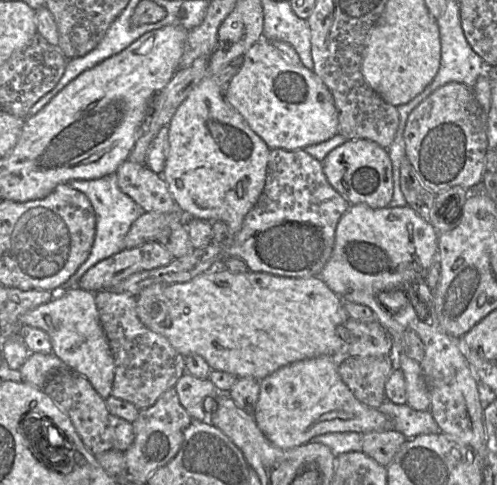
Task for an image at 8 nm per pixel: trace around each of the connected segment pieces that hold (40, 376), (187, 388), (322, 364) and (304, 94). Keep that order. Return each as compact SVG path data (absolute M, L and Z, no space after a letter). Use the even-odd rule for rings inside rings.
M30 353L19 372L22 381L43 389L50 375L63 367L63 362L54 353Z
M187 372L176 382L175 389L181 405L189 415L195 420L206 423L210 423L211 413L204 409L205 399L218 395L229 396L229 391L217 388L208 378L200 379Z
M329 355L285 365L260 381L253 418L264 436L281 449L292 449L315 437L333 432L394 430L391 419L378 409L361 403L338 373L339 359Z
M264 38L243 58L239 71L224 87L224 96L270 149L300 150L338 134L338 113L333 96L313 70L292 65Z

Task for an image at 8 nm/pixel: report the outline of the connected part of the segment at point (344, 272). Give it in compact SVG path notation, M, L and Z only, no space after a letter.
M366 204L350 205L340 218L335 232L335 242L332 255L316 277L322 279L326 285L338 295L342 301L351 301L369 307L376 316L376 320L384 327L392 339L390 359L393 369L403 372L406 389L406 404L417 411L428 410L430 397L420 363L409 358L403 352L403 335L406 327L393 319L392 309L388 308L383 299L386 291L400 289L425 280L431 263L438 250L438 234L430 222L425 221L408 205L403 207L371 208Z

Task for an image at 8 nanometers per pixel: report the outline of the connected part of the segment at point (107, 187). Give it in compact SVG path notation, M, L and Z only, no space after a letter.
M115 173L97 179L76 179L67 184L88 197L96 215L96 232L91 252L66 284L66 287L73 287L78 284L79 279L95 264L126 249L124 244L125 236L132 224L143 213L143 210L132 198L122 192Z

